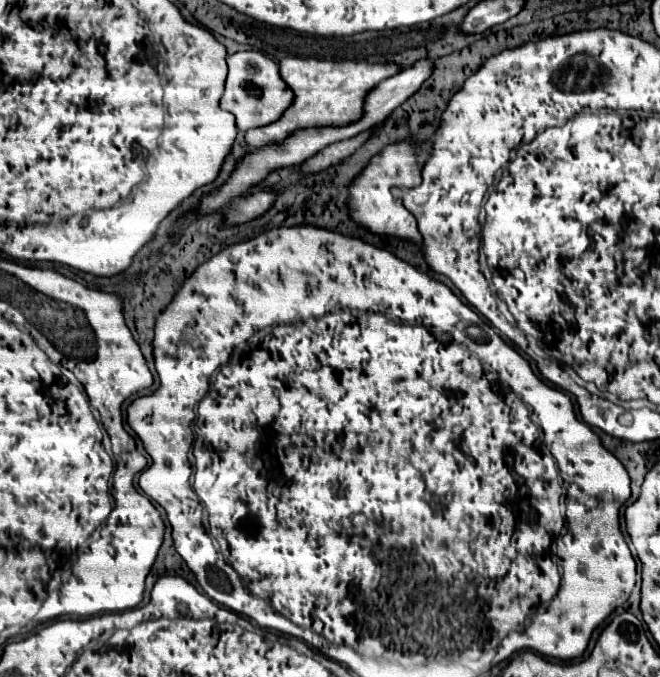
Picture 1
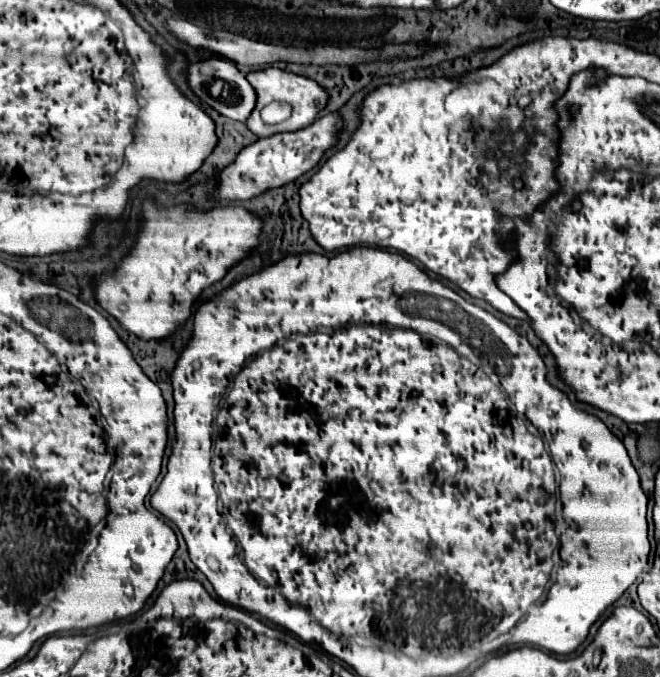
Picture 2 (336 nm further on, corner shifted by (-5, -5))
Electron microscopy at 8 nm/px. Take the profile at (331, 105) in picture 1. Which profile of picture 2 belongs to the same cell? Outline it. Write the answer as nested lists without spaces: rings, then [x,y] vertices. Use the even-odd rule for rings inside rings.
[[[267,67],[263,71],[255,71],[255,73],[249,73],[247,79],[251,81],[251,85],[255,87],[257,91],[257,107],[253,111],[253,115],[247,119],[247,127],[257,135],[257,137],[269,137],[269,135],[275,135],[275,133],[283,133],[283,131],[297,131],[297,129],[303,129],[307,125],[311,125],[319,111],[327,107],[329,103],[329,91],[325,87],[321,87],[317,81],[309,79],[309,77],[303,77],[303,75],[297,75],[297,73],[289,73],[289,71],[283,71],[279,67]],[[273,101],[279,101],[279,103],[287,103],[291,105],[291,117],[285,119],[283,123],[277,123],[277,125],[267,125],[259,119],[259,113],[265,105],[273,103]]]

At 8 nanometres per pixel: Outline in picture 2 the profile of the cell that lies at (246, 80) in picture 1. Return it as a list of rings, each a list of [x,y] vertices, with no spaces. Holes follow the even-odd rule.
[[[209,57],[203,61],[191,63],[187,69],[187,75],[189,75],[189,85],[195,91],[195,95],[201,97],[201,101],[205,101],[207,105],[211,105],[217,113],[235,121],[247,121],[249,115],[253,113],[255,103],[257,103],[255,89],[247,81],[245,73],[237,69],[235,63],[221,57]]]

